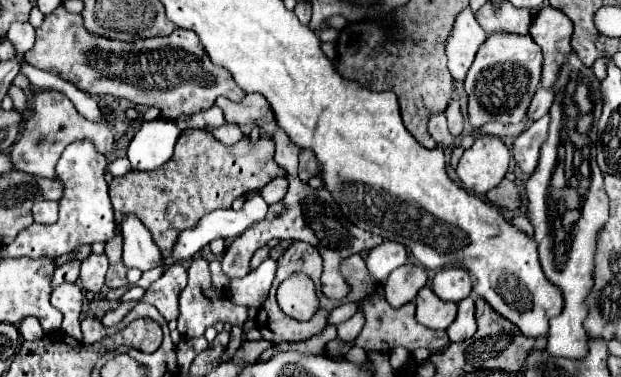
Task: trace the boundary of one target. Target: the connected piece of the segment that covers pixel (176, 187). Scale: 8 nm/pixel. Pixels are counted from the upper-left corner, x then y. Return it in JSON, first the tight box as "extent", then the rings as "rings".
{"extent":[105,129,287,289],"rings":[[[187,129],[181,133],[173,159],[169,159],[165,167],[159,167],[157,171],[129,171],[127,175],[113,179],[109,185],[109,195],[115,209],[117,233],[111,241],[105,243],[105,255],[109,257],[105,285],[110,289],[128,286],[125,277],[127,267],[121,261],[119,233],[119,225],[125,215],[137,215],[151,231],[151,237],[163,257],[169,257],[177,235],[183,229],[195,227],[205,213],[215,209],[229,209],[237,197],[251,191],[261,191],[275,177],[285,177],[287,173],[275,163],[273,153],[275,141],[271,137],[259,137],[257,141],[251,141],[249,135],[243,135],[235,145],[223,145],[203,129]]]}

